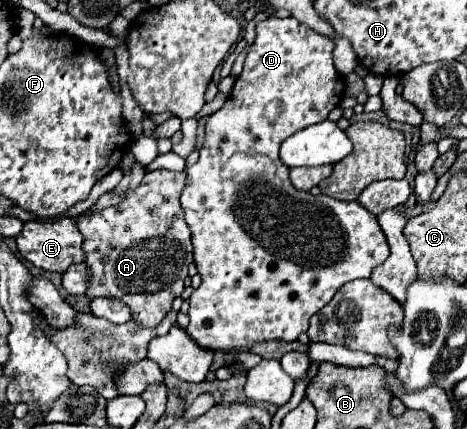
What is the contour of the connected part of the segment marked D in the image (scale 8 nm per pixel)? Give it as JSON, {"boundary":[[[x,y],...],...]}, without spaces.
{"boundary":[[[268,17],[262,23],[256,25],[256,39],[248,51],[248,57],[244,61],[244,69],[238,75],[226,103],[210,115],[208,123],[206,123],[206,141],[204,147],[200,151],[200,159],[196,165],[186,167],[186,175],[188,175],[188,185],[182,191],[180,203],[184,209],[184,219],[192,231],[192,245],[194,245],[194,263],[198,267],[198,273],[202,275],[202,283],[198,289],[194,289],[194,293],[190,295],[190,323],[186,327],[186,333],[204,349],[212,349],[212,351],[246,351],[252,343],[256,341],[270,341],[270,339],[280,339],[280,341],[296,341],[300,333],[304,333],[308,329],[308,321],[312,315],[316,315],[332,297],[334,293],[346,285],[348,281],[354,279],[362,279],[362,277],[370,277],[372,271],[382,265],[388,259],[388,243],[386,237],[376,221],[376,217],[366,211],[360,203],[356,201],[338,201],[338,199],[330,199],[328,195],[310,195],[306,191],[298,191],[294,189],[294,185],[288,179],[288,167],[280,161],[278,157],[278,149],[280,143],[290,137],[292,133],[320,123],[328,117],[328,113],[342,101],[344,97],[344,81],[342,75],[336,71],[334,63],[332,63],[332,49],[334,49],[334,39],[322,33],[316,33],[314,29],[298,23],[296,19],[288,17],[288,19],[276,19],[276,17]]]}

